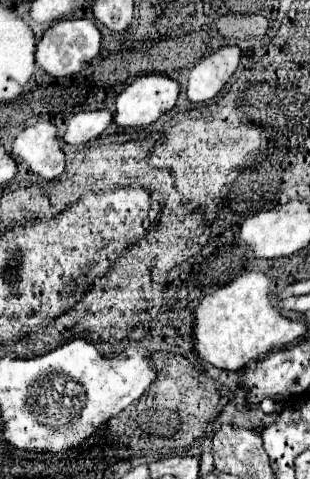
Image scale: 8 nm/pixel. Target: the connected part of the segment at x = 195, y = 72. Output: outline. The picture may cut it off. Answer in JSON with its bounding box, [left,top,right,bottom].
[187,46,241,102]

